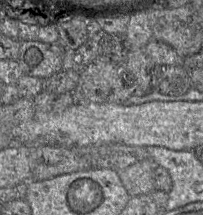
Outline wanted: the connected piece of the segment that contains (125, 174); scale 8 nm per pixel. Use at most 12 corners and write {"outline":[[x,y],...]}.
{"outline":[[146,158],[119,171],[131,197],[155,190],[157,166]]}

